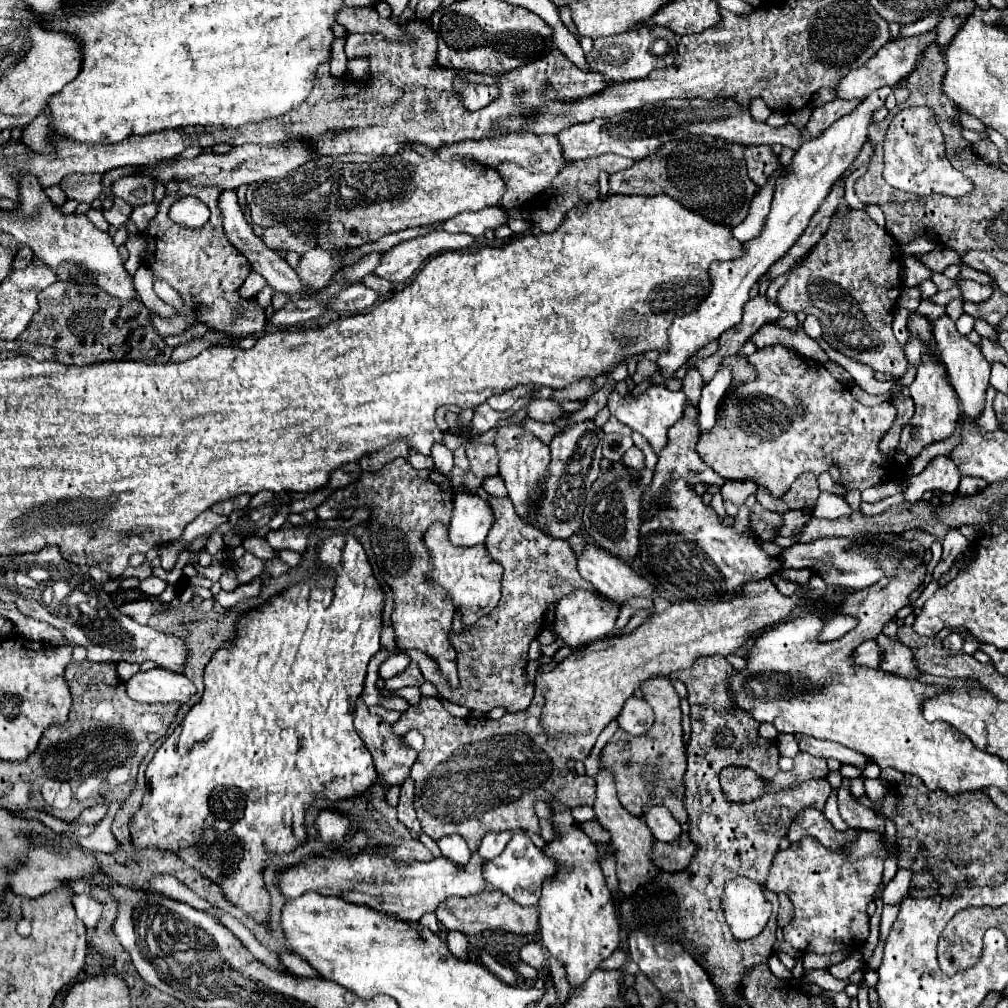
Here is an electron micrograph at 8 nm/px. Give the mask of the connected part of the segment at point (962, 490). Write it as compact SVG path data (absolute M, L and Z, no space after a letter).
M962 476L960 486L958 486L958 494L960 496L974 496L978 492L982 492L988 484L982 482L980 478L972 478L972 476Z

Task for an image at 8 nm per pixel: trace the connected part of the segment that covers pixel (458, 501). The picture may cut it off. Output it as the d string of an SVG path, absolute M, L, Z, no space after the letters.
M456 492L452 518L448 524L448 540L454 546L484 544L492 520L492 510L480 496Z

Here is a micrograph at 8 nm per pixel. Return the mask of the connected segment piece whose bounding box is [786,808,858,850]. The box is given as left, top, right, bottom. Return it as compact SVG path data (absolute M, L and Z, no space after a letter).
M806 808L794 818L786 836L790 842L798 842L804 836L812 836L826 848L834 850L834 848L840 848L842 842L846 844L846 840L850 840L850 836L854 836L854 832L858 832L858 830L838 832L838 830L834 830L834 826L826 820L826 816L822 812L818 812L814 808Z

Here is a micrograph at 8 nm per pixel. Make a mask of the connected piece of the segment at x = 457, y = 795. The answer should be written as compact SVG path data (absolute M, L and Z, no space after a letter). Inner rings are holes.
M762 578L758 582L750 582L742 586L742 594L732 596L730 600L706 600L706 602L678 602L662 614L646 620L640 628L620 638L598 640L582 652L582 656L568 656L554 670L538 674L538 684L534 692L534 700L530 708L514 714L506 714L500 720L490 718L466 718L466 720L452 720L452 716L444 710L438 698L422 698L424 708L410 706L400 720L394 724L394 734L402 736L416 728L424 736L424 748L418 754L418 760L412 766L410 778L414 780L414 808L422 830L440 840L448 834L460 834L472 852L478 850L480 840L488 832L500 830L532 830L538 832L534 802L544 800L548 802L556 796L562 802L562 788L564 788L564 804L566 806L580 806L592 804L594 800L594 778L578 776L576 772L568 770L568 762L584 760L598 734L618 716L622 704L640 688L640 684L648 678L656 676L670 676L672 672L690 668L700 656L728 656L736 650L744 648L756 634L766 632L770 626L784 622L790 612L800 604L798 596L784 596L770 578ZM544 726L558 726L554 736L548 736Z

